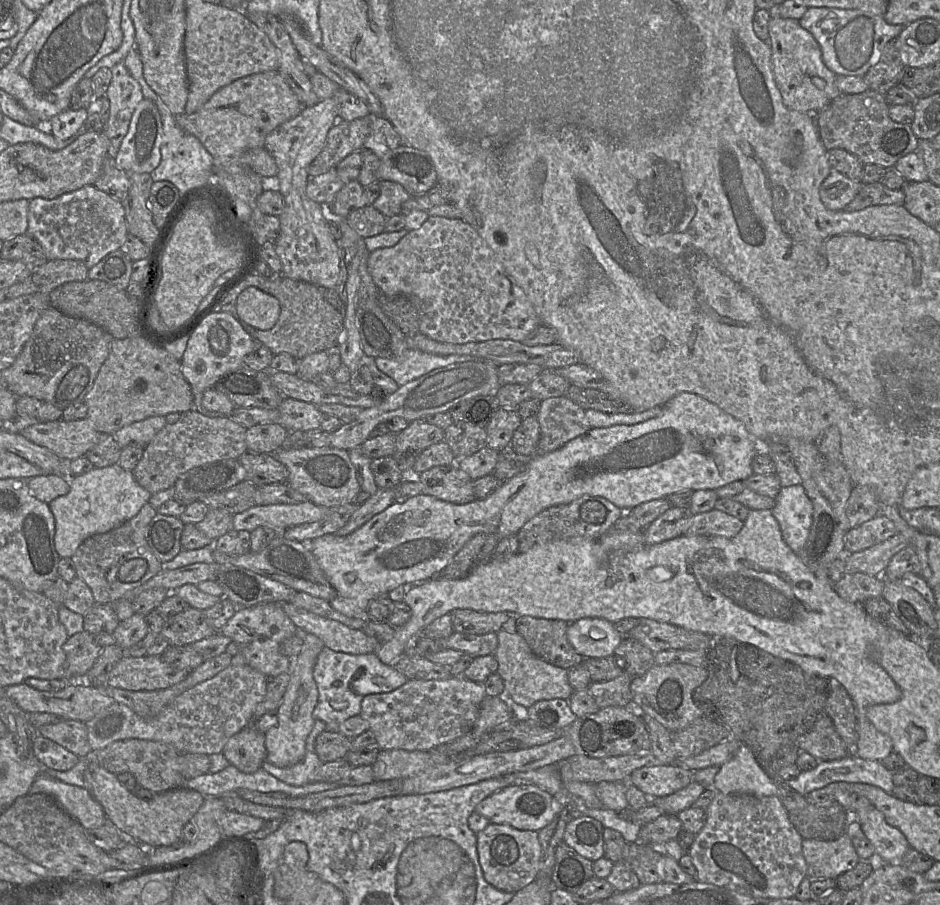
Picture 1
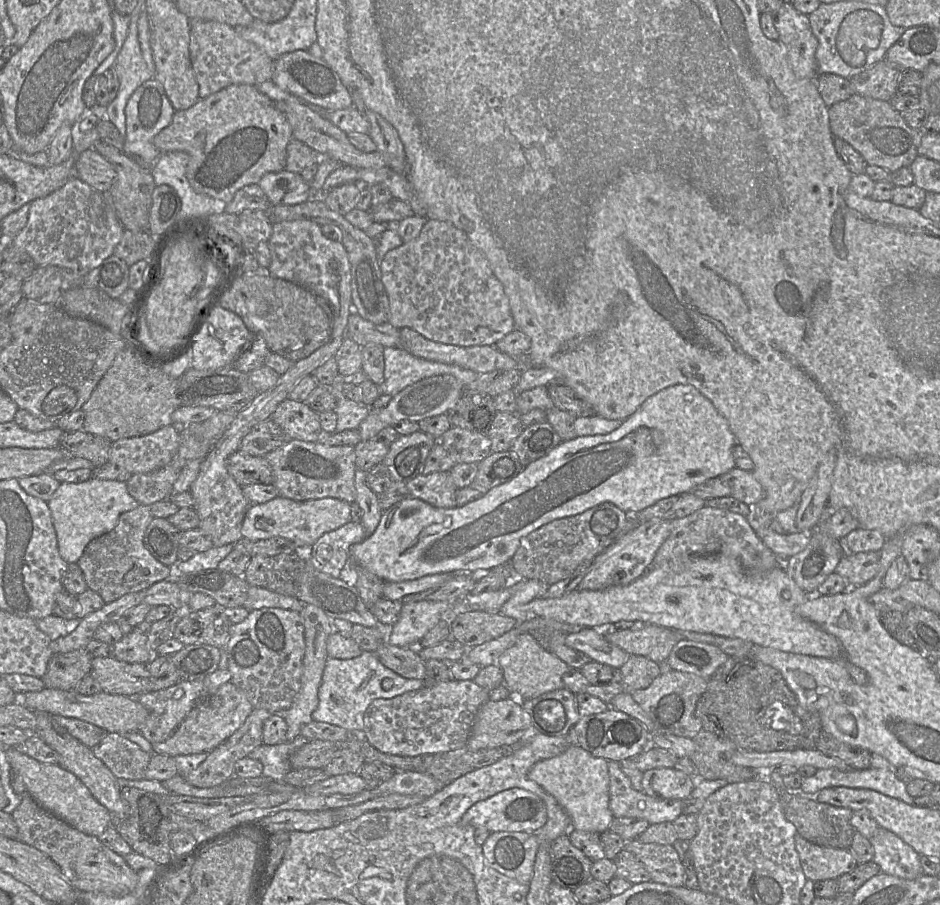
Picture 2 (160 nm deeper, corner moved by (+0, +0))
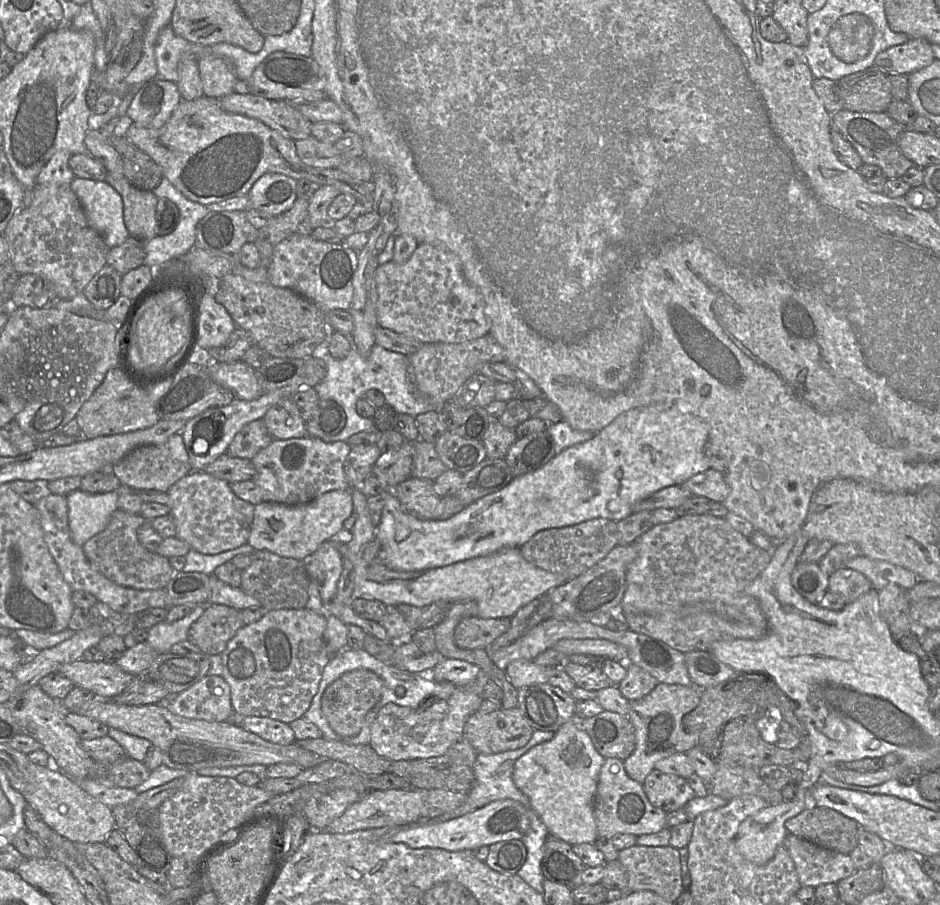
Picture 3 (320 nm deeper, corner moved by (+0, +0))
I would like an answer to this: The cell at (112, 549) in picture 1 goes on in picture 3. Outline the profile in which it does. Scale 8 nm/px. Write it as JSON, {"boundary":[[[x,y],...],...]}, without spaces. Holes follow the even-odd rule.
{"boundary":[[[117,509],[111,515],[108,526],[84,543],[83,551],[96,570],[118,585],[138,590],[165,588],[174,570],[169,558],[149,551],[139,542],[137,531],[145,521],[141,514]]]}

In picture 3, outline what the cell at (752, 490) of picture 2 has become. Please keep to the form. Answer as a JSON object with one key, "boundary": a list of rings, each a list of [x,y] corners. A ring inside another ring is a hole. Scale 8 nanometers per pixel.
{"boundary":[[[712,468],[692,476],[680,486],[692,495],[704,496],[717,502],[724,501],[730,491],[724,473]]]}

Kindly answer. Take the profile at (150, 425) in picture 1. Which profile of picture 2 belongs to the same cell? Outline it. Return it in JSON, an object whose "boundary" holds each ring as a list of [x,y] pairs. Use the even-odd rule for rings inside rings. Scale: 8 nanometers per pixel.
{"boundary":[[[173,424],[143,436],[111,443],[109,461],[131,474],[149,473],[168,464],[179,447],[179,432]]]}

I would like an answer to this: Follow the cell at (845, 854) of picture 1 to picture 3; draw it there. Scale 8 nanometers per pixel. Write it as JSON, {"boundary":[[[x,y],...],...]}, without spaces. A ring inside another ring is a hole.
{"boundary":[[[788,833],[786,848],[794,861],[802,886],[817,887],[836,883],[856,870],[849,854],[826,849],[801,837]]]}

